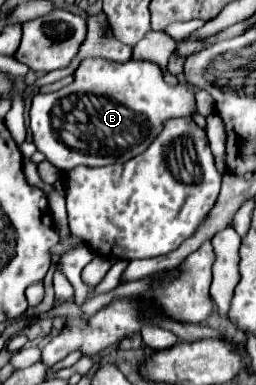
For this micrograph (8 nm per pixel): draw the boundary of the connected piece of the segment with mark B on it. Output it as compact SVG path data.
M130 59L126 63L114 63L114 61L82 61L80 67L74 71L74 81L66 87L62 87L56 93L36 93L32 97L30 107L30 131L34 137L36 149L60 171L68 171L76 165L112 165L118 161L128 161L136 153L142 153L148 149L150 141L158 135L158 129L162 129L162 121L170 117L190 117L194 111L194 91L188 83L178 83L176 87L170 87L162 71L156 63L150 61L136 61Z

